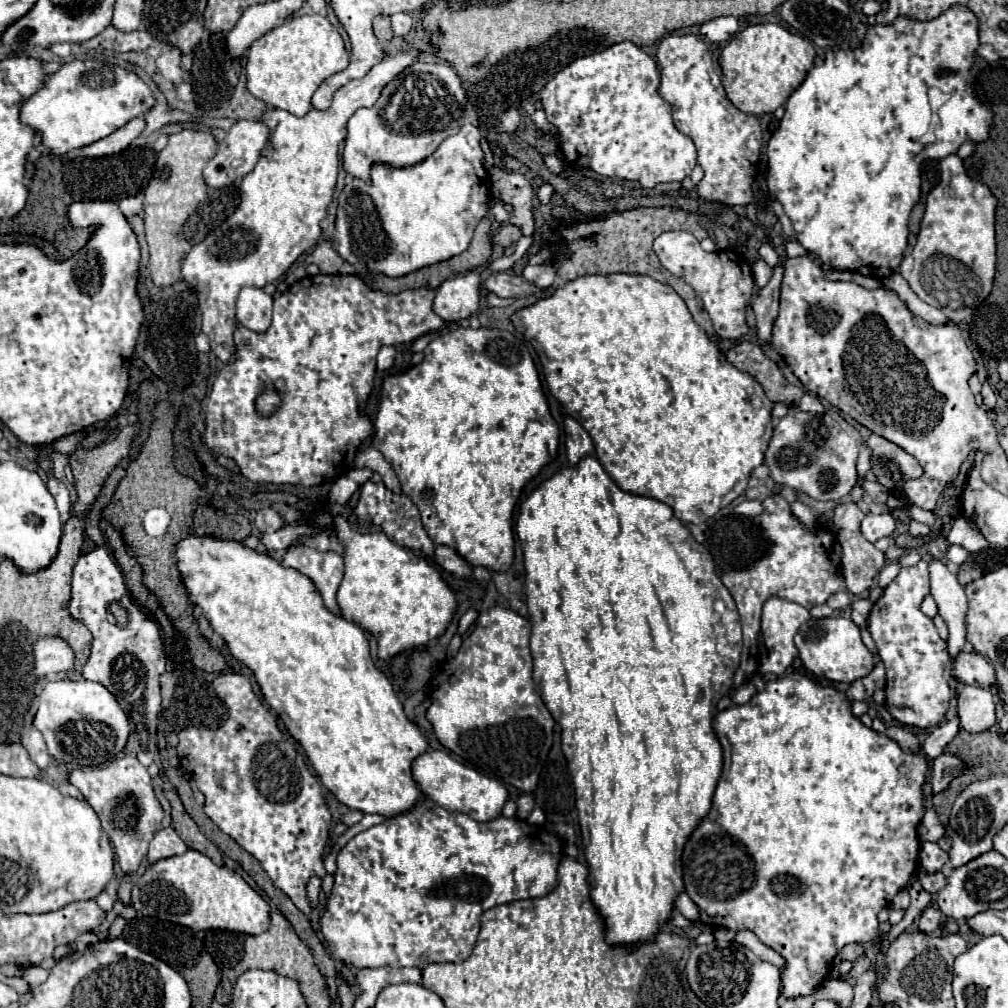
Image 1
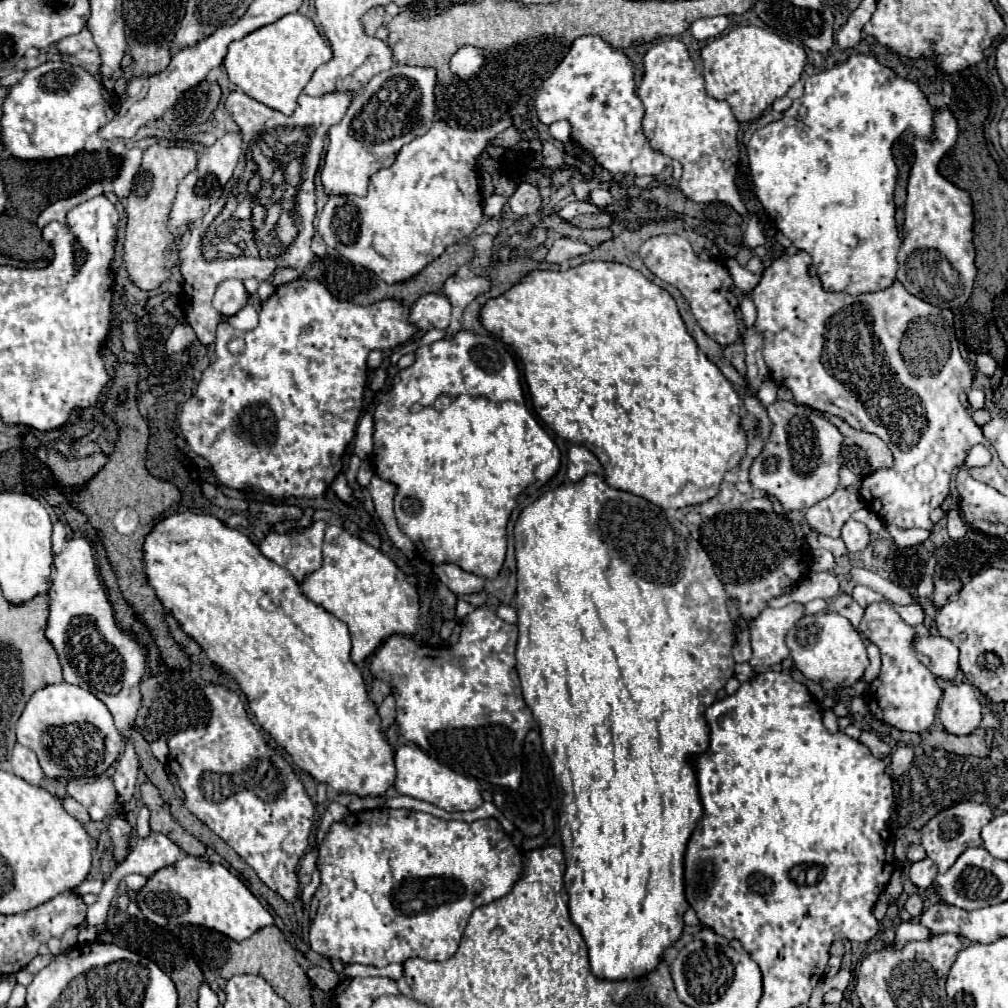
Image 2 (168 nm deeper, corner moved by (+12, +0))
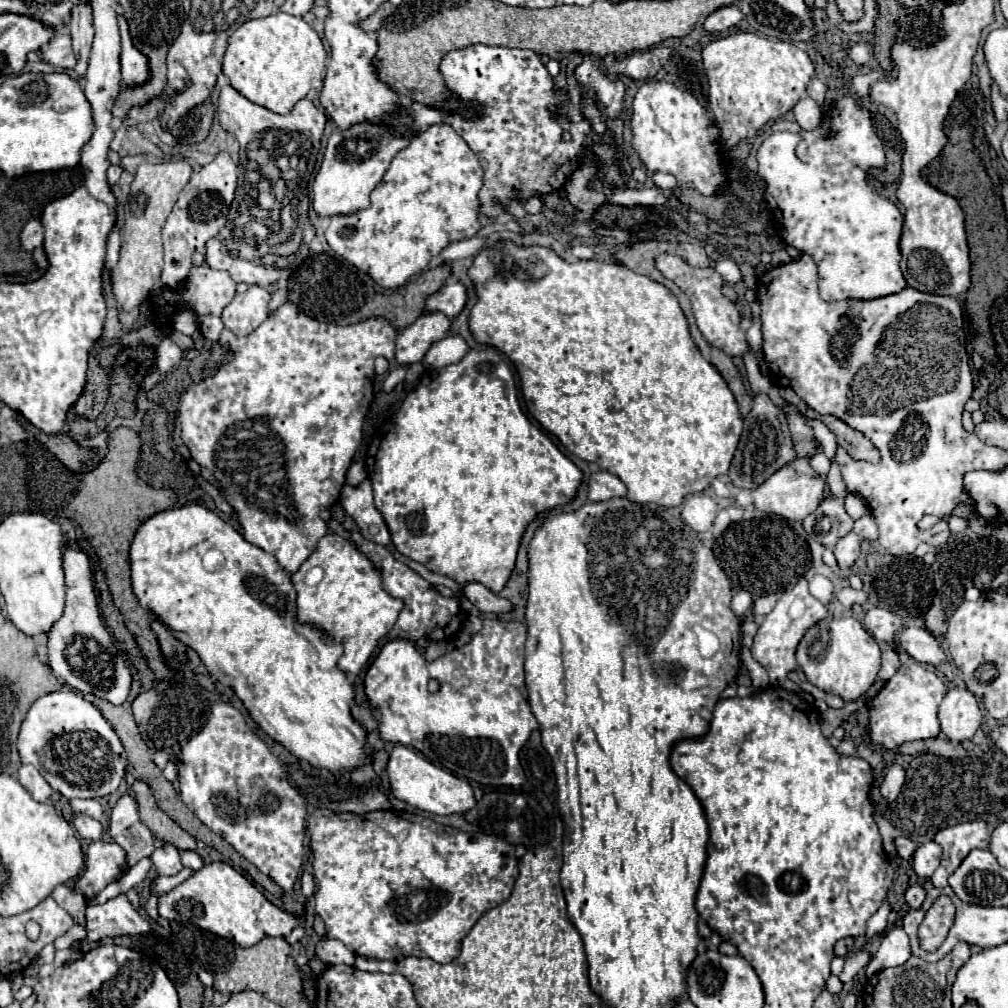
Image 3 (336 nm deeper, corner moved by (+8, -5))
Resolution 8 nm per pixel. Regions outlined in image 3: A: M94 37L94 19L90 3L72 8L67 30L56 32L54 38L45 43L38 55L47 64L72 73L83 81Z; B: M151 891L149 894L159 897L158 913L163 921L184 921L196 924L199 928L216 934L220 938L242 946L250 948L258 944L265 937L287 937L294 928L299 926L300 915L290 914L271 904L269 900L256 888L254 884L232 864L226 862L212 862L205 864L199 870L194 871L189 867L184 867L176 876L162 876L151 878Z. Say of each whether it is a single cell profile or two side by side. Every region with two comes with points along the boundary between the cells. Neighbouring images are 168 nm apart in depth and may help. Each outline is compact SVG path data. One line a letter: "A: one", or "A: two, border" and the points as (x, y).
A: two, border (67, 30), (71, 39), (72, 52), (76, 60), (72, 72)
B: two, border (194, 871), (180, 883), (158, 896)

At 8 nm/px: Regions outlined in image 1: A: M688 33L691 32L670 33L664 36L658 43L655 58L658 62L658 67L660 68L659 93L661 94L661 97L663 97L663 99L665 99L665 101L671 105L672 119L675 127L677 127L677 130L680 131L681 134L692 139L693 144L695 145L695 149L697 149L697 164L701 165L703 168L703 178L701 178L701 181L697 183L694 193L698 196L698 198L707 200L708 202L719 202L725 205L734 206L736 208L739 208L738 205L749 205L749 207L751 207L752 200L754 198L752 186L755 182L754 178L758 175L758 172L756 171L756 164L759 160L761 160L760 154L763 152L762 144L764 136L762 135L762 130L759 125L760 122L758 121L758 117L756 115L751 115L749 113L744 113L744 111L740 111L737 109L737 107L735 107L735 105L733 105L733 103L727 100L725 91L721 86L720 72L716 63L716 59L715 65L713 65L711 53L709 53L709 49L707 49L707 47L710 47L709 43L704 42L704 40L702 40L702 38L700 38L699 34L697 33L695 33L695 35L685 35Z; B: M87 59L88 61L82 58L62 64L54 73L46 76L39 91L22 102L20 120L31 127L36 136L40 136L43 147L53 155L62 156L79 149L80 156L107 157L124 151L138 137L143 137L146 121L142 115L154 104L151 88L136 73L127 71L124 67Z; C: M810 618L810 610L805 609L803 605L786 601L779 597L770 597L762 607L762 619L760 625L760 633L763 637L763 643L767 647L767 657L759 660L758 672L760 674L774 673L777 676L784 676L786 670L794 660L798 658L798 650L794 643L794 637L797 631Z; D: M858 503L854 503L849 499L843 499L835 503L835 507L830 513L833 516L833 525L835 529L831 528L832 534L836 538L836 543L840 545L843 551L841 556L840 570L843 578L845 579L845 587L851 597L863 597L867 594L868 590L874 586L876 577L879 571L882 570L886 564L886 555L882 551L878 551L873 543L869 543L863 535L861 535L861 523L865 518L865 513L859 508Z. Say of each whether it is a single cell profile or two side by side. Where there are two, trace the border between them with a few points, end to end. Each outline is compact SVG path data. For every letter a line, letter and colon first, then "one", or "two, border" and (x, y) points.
A: one
B: two, border (142, 116), (133, 117), (126, 124), (123, 124), (107, 136), (79, 149)
C: one
D: one

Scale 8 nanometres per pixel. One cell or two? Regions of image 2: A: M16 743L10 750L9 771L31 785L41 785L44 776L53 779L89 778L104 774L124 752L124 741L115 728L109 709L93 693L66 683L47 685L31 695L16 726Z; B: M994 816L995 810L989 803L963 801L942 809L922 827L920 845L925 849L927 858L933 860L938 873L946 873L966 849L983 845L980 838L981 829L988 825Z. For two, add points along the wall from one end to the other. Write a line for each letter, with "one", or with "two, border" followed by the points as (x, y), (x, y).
A: two, border (16, 742), (20, 742), (32, 750), (44, 775)
B: one

